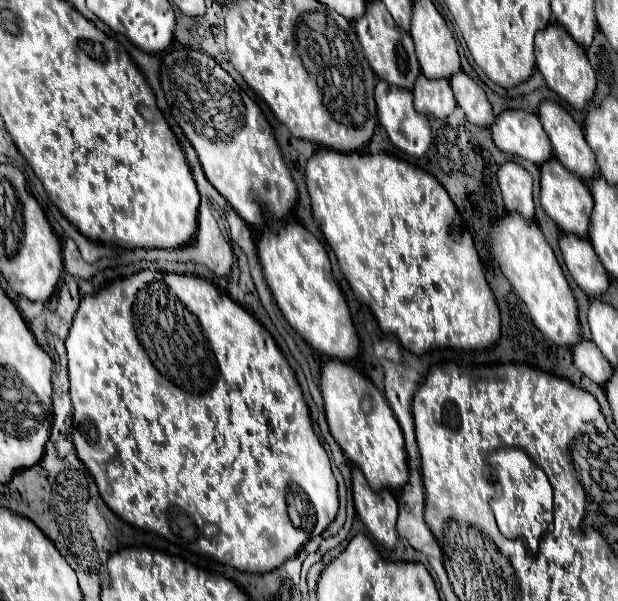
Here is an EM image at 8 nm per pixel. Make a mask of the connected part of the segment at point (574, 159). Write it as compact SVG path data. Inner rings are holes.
M544 101L538 109L544 131L548 133L554 149L554 157L576 177L588 181L596 177L596 155L584 141L582 127L554 101Z

